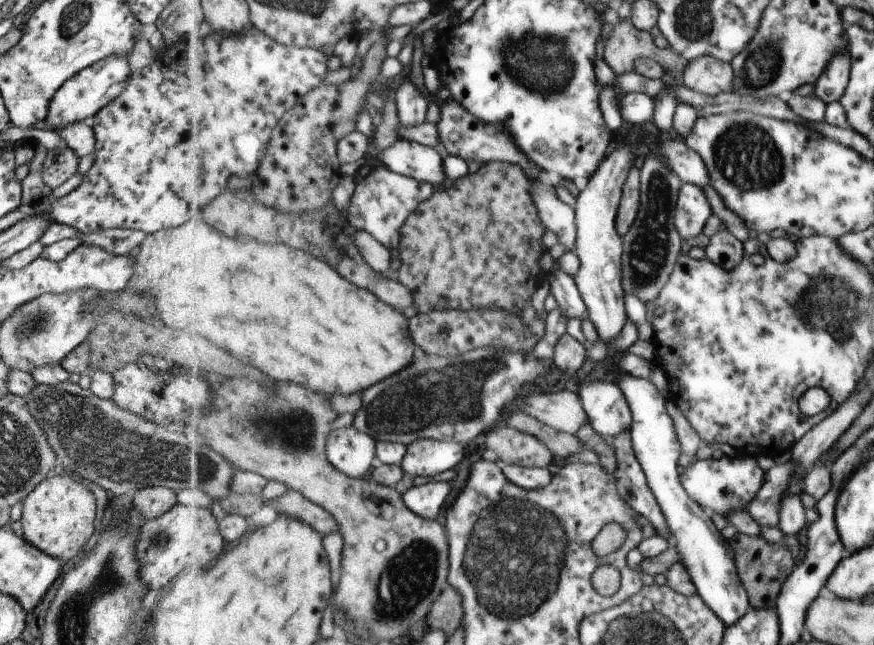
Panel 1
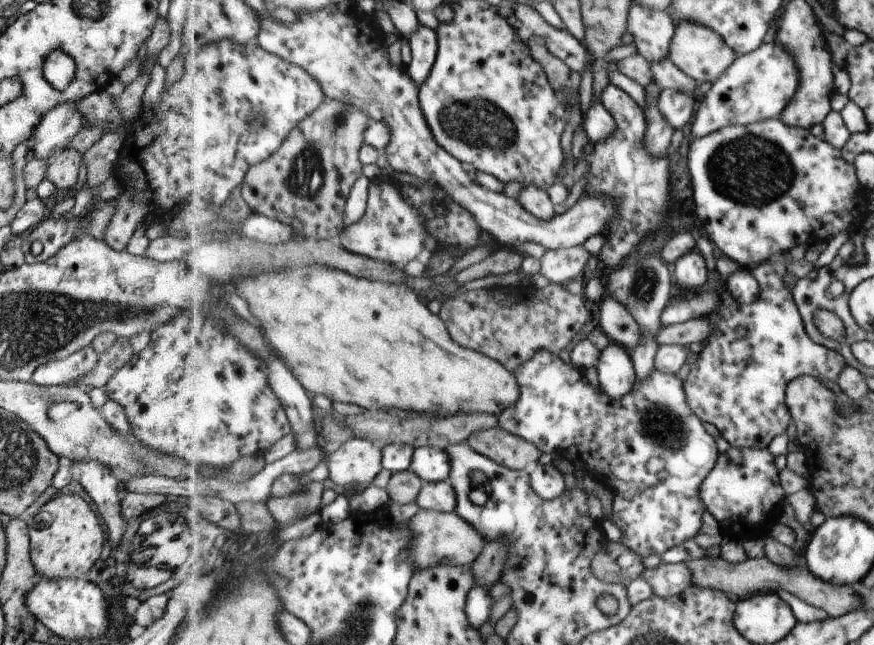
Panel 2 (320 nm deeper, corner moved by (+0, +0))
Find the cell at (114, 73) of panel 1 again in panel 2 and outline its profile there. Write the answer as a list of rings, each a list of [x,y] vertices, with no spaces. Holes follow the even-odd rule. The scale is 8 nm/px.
[[[71,100],[45,112],[29,142],[33,157],[50,160],[59,151],[66,149],[81,128],[81,119],[81,112],[75,108],[75,101]]]

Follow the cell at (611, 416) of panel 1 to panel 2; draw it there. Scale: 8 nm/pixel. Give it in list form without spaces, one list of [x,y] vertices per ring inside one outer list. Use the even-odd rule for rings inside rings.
[[[612,343],[602,351],[596,370],[600,389],[611,400],[621,400],[633,391],[638,382],[630,351],[619,344]]]

